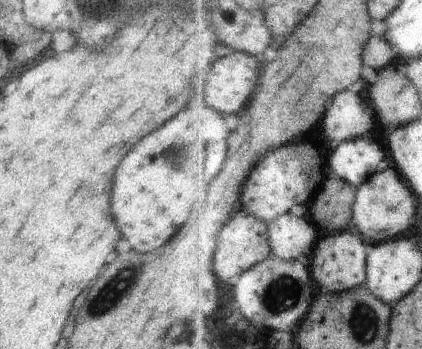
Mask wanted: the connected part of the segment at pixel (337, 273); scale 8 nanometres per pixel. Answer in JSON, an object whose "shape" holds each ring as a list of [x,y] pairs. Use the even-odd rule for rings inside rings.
{"shape":[[[336,234],[318,244],[318,256],[314,262],[324,264],[322,270],[326,274],[328,286],[334,292],[354,290],[366,284],[366,266],[368,252],[362,240],[354,234]]]}

